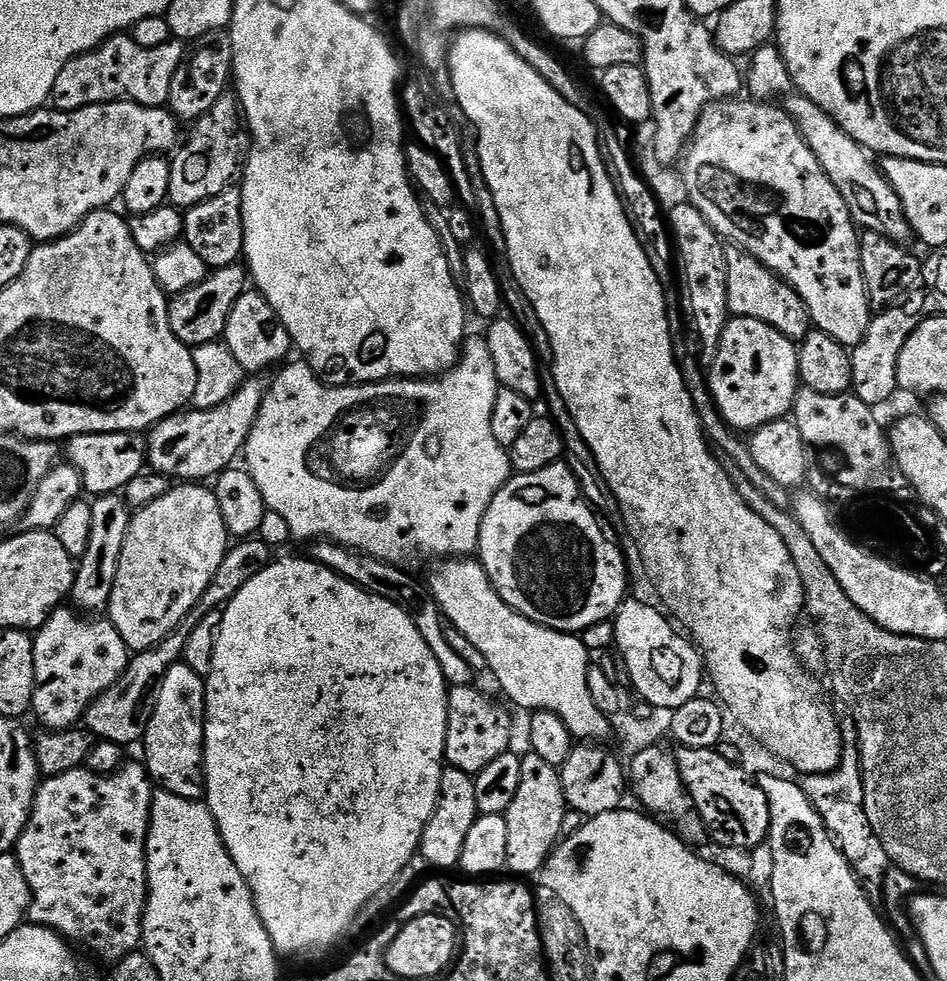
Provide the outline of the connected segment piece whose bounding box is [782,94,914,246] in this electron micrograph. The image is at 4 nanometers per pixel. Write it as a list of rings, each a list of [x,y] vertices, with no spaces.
[[[788,94],[783,97],[782,107],[788,113],[789,120],[799,130],[800,137],[808,143],[810,150],[814,150],[814,158],[818,158],[830,182],[834,182],[838,194],[842,194],[857,225],[861,229],[882,234],[895,244],[911,245],[914,233],[902,210],[902,202],[888,179],[884,177],[883,171],[877,165],[876,168],[872,165],[873,157],[855,140],[850,139],[810,98]]]

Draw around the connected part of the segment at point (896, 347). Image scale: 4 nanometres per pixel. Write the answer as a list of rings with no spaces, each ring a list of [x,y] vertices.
[[[890,306],[879,311],[867,328],[866,337],[858,347],[851,351],[851,378],[853,393],[873,408],[888,401],[898,390],[897,359],[901,357],[902,347],[909,340],[910,334],[917,329],[921,315],[912,314]]]

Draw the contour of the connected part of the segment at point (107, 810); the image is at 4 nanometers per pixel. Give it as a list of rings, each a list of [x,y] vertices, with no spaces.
[[[125,762],[120,765],[117,772],[112,772],[108,776],[89,772],[87,767],[75,768],[66,774],[49,776],[37,787],[36,801],[32,804],[32,813],[22,830],[20,841],[16,843],[14,849],[16,860],[22,866],[22,874],[26,874],[26,882],[30,886],[32,900],[28,903],[27,919],[31,923],[53,928],[59,936],[64,937],[65,940],[73,945],[79,946],[81,949],[89,948],[94,955],[101,956],[102,959],[109,960],[109,962],[121,960],[122,957],[130,955],[130,953],[137,951],[141,947],[144,938],[144,931],[142,930],[144,903],[148,897],[146,838],[148,837],[150,814],[152,813],[153,791],[154,781],[149,776],[147,767],[140,762],[137,762],[137,764]]]

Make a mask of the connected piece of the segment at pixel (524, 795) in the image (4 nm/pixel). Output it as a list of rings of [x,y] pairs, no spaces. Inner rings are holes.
[[[529,751],[520,761],[522,775],[518,782],[518,791],[514,793],[514,802],[510,802],[504,813],[506,822],[507,871],[516,878],[535,877],[543,870],[548,857],[551,856],[562,837],[562,818],[569,811],[564,801],[564,791],[560,781],[560,770],[542,762],[538,754]]]

